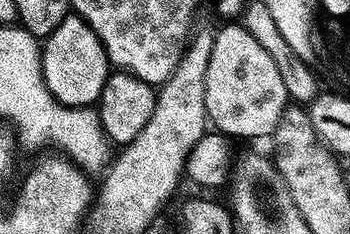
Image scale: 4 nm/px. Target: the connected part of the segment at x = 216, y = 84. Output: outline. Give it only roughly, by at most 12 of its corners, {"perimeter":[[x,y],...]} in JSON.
{"perimeter":[[224,23],[206,67],[206,115],[229,139],[264,137],[289,104],[254,35]]}

